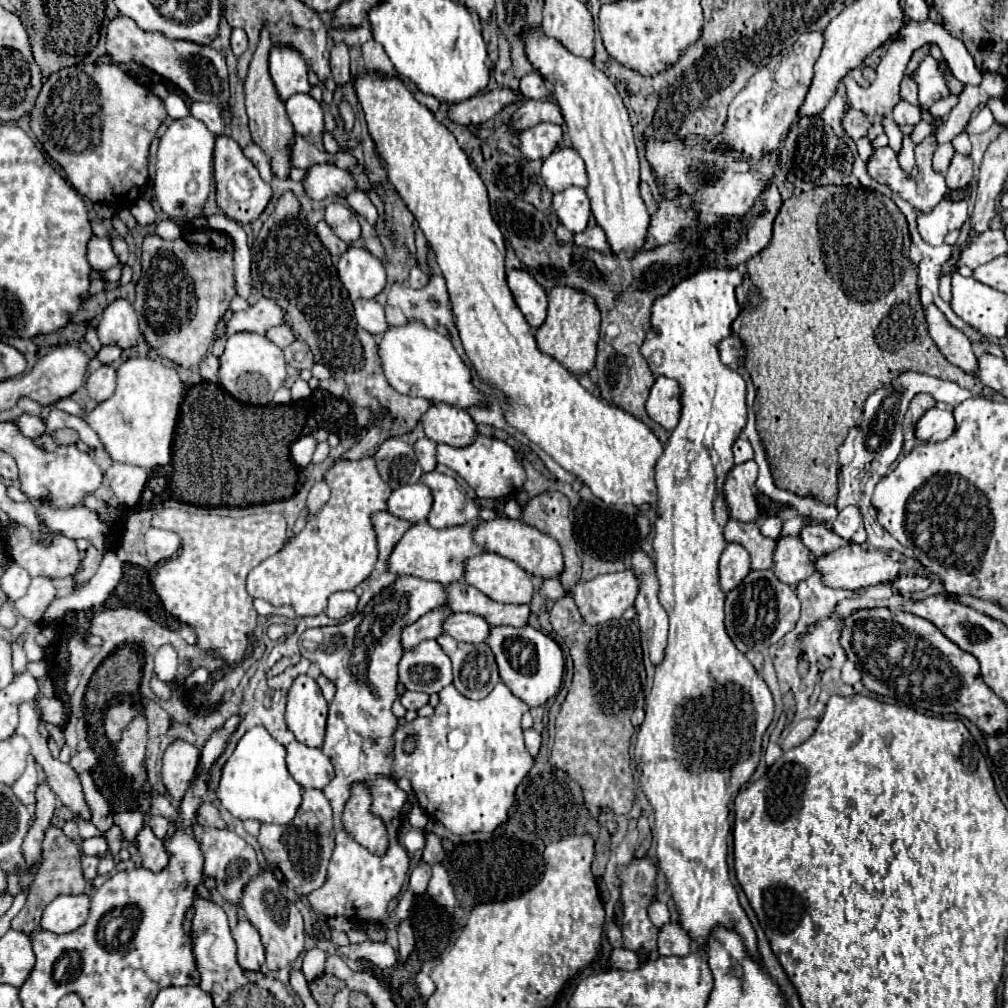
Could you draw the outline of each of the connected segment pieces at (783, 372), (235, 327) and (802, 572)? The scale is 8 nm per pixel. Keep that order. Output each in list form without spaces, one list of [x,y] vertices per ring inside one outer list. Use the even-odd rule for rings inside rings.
[[[826,185],[786,199],[774,219],[774,233],[768,247],[746,261],[744,281],[736,287],[740,315],[732,323],[732,331],[748,347],[744,367],[750,371],[756,387],[756,427],[766,449],[774,483],[780,489],[796,495],[816,495],[824,499],[824,503],[834,503],[840,469],[838,449],[848,431],[860,423],[864,399],[876,387],[888,385],[900,371],[920,371],[954,381],[978,395],[996,395],[992,389],[984,387],[978,377],[948,363],[928,335],[916,287],[918,273],[908,257],[908,247],[910,235],[906,217],[890,197],[860,187]],[[868,193],[874,193],[874,207],[868,207],[864,213],[866,219],[862,221],[868,223],[866,231],[862,223],[858,223],[858,213],[860,199],[866,203],[868,197],[872,197]],[[848,233],[850,241],[846,247],[844,239]],[[878,259],[882,259],[882,271],[876,267]],[[872,273],[880,277],[880,281],[874,281]]]
[[[262,297],[256,305],[248,307],[246,311],[234,313],[234,317],[227,323],[227,332],[224,336],[218,338],[212,347],[212,355],[220,357],[228,337],[238,332],[255,332],[264,335],[270,327],[284,325],[286,323],[286,311],[268,297]]]
[[[784,535],[778,541],[778,549],[774,555],[774,569],[776,577],[782,583],[788,585],[798,585],[800,581],[808,579],[816,569],[814,569],[814,555],[804,547],[802,539]]]

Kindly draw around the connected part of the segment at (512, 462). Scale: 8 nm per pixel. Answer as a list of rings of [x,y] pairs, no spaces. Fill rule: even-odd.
[[[478,435],[472,445],[462,447],[462,449],[448,447],[448,445],[440,443],[438,449],[436,449],[436,457],[438,457],[438,463],[456,471],[476,491],[476,495],[480,499],[508,497],[512,493],[520,491],[526,483],[526,471],[524,471],[522,461],[514,453],[514,449],[510,445],[506,445],[504,441],[500,441],[500,439]]]

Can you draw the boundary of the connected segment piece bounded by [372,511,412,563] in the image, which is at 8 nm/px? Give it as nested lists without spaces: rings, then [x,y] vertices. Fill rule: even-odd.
[[[388,511],[374,513],[372,523],[374,523],[374,529],[376,529],[376,537],[378,537],[378,559],[382,563],[388,563],[396,543],[412,527],[412,523],[398,519],[398,517],[390,515]]]

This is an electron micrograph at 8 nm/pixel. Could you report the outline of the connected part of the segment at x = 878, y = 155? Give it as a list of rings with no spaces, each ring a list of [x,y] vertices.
[[[932,135],[926,137],[926,139],[920,143],[920,151],[916,151],[920,173],[918,173],[916,177],[912,177],[910,173],[906,173],[906,171],[900,167],[900,163],[898,163],[898,153],[896,153],[894,149],[890,149],[890,147],[880,147],[878,151],[874,151],[874,155],[872,155],[872,157],[868,159],[868,163],[866,163],[866,171],[868,171],[868,175],[870,175],[874,181],[890,187],[894,193],[898,193],[898,195],[900,195],[904,201],[908,201],[912,207],[922,209],[922,211],[930,211],[930,209],[946,195],[946,191],[948,191],[948,187],[946,187],[946,183],[944,183],[944,177],[938,175],[938,173],[932,169],[932,153],[934,153],[934,147],[936,147],[936,141],[934,141]]]

